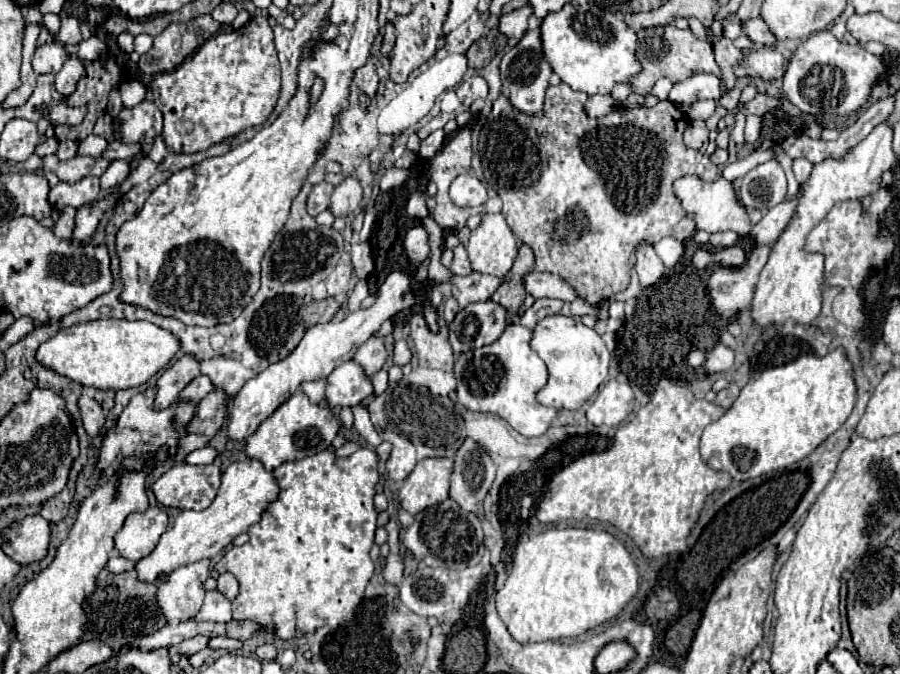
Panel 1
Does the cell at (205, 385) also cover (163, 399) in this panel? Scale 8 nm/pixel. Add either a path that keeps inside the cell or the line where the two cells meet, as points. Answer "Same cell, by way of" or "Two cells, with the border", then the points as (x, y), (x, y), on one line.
Two cells, with the border (178, 401), (179, 393), (181, 393), (181, 391), (193, 379), (195, 379), (195, 377), (198, 377), (200, 374)

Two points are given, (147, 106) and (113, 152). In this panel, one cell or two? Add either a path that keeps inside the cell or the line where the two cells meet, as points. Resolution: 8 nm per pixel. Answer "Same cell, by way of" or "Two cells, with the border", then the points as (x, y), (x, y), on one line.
Two cells, with the border (117, 138), (118, 140), (121, 140), (123, 143), (141, 146), (141, 151), (139, 151), (138, 154), (136, 154), (129, 162)

